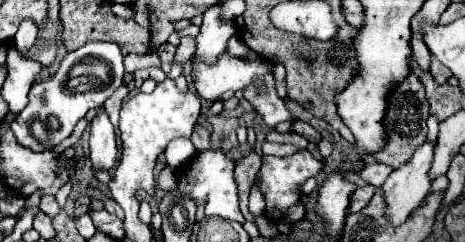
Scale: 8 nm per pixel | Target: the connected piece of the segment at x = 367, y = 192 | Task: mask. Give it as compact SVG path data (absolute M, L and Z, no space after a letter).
M374 185L358 187L358 189L354 191L354 195L352 195L352 201L350 201L350 211L352 211L352 213L362 211L362 209L364 209L364 205L368 205L368 203L370 203L370 199L372 199L372 195L374 195L376 191L378 191L378 189L376 189Z

